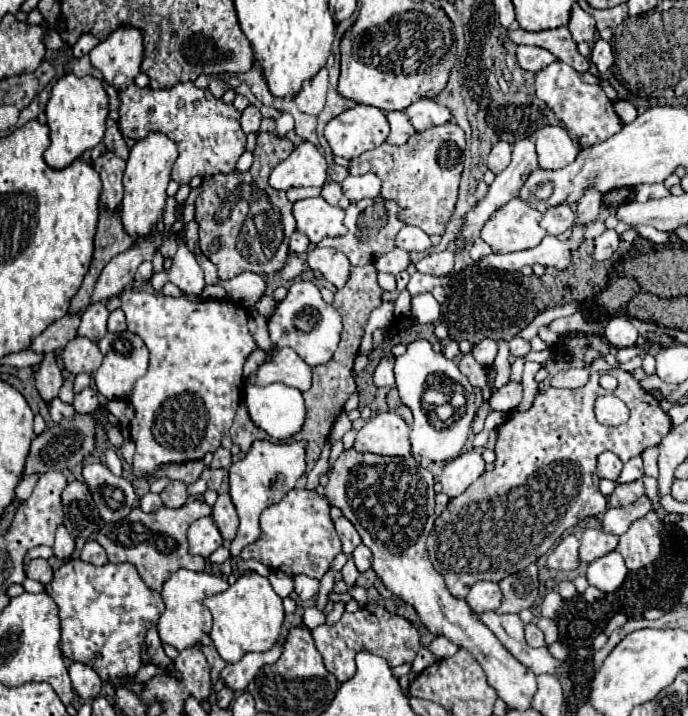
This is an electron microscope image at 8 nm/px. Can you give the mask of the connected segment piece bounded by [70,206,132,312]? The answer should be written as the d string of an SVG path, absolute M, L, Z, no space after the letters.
M100 208L98 216L98 230L96 230L96 240L94 240L94 258L90 264L90 270L84 276L84 282L78 290L78 294L72 298L70 310L82 310L90 302L92 288L102 272L102 268L120 252L128 250L132 240L122 228L120 220L120 208Z

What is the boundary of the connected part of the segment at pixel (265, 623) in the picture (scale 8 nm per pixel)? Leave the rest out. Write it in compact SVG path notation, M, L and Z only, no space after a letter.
M256 572L242 574L228 590L206 598L206 606L214 616L210 638L218 654L228 664L238 662L248 652L270 650L282 634L282 624L284 624L282 598L274 592L274 588L270 586L270 580Z

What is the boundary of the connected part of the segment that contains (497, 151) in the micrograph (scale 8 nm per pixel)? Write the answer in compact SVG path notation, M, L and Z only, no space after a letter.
M498 142L494 144L490 156L488 156L488 168L498 174L502 172L508 164L510 164L510 152L512 152L512 146L506 144L506 142Z

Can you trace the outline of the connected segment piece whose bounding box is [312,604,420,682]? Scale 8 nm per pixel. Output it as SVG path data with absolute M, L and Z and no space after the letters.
M374 604L374 612L370 610L370 606L360 608L354 614L344 612L336 624L332 624L332 626L322 624L322 626L314 628L312 638L314 638L316 650L324 658L326 670L332 672L338 682L346 682L354 676L354 672L356 672L354 656L362 650L368 650L368 652L374 652L374 654L386 658L388 664L392 668L396 668L404 662L414 662L418 648L420 648L420 634L416 630L416 626L410 624L406 618L400 618L398 614L390 614L388 610L380 608L378 604Z

